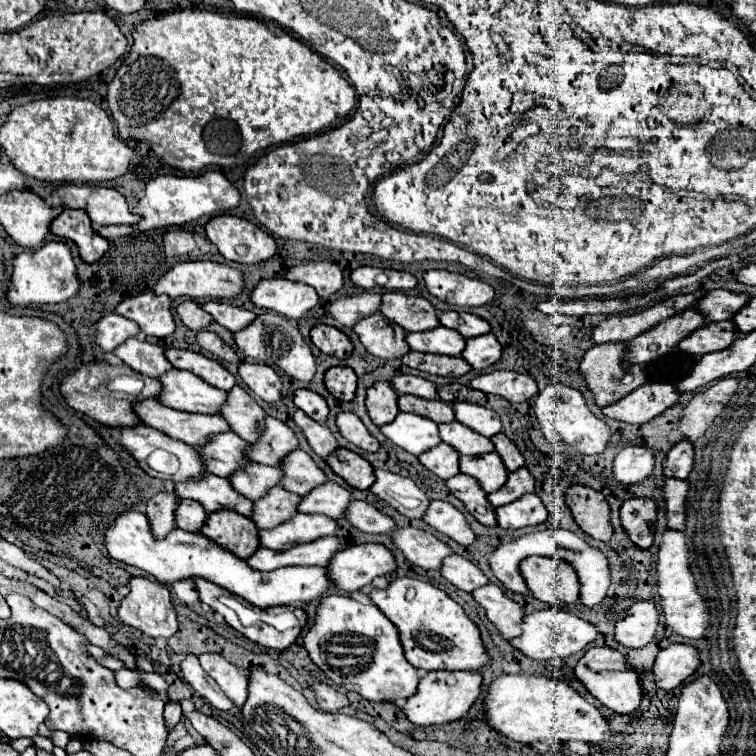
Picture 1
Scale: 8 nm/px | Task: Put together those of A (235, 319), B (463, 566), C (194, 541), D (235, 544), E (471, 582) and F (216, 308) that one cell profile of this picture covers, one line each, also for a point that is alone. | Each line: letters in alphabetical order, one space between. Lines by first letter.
A F
B E
C
D

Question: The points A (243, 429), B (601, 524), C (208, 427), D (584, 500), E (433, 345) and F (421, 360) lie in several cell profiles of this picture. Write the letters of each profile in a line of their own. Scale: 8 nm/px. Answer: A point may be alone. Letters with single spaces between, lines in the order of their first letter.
A
B D
C
E
F

